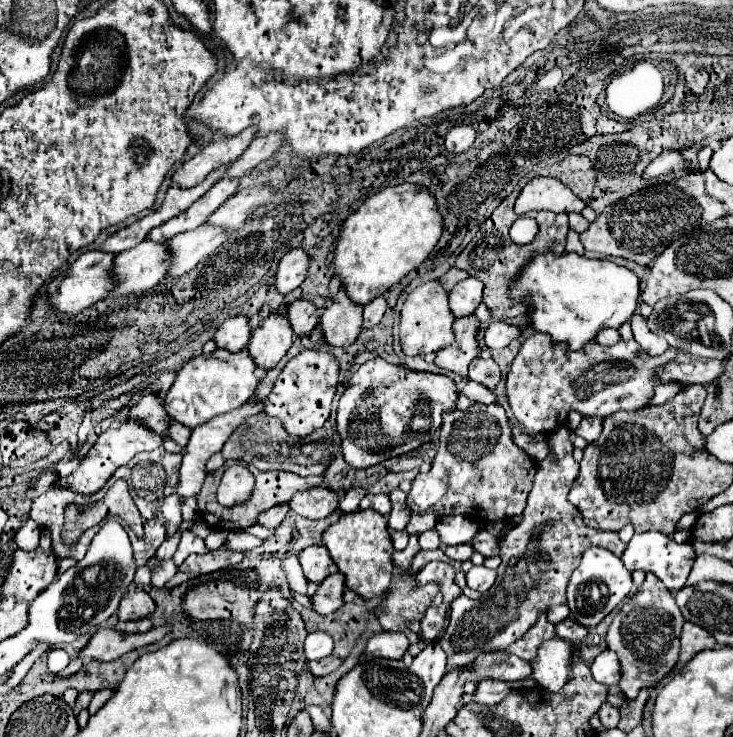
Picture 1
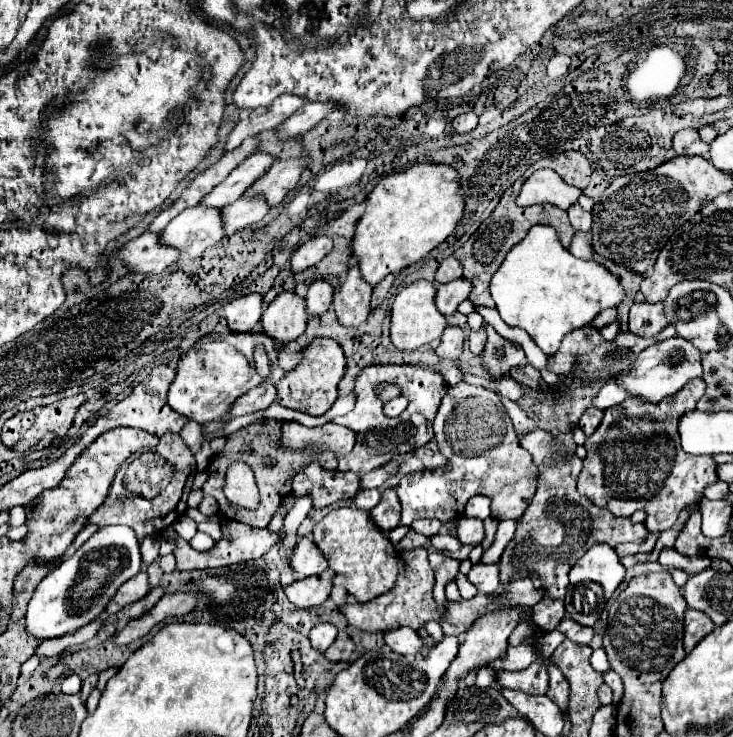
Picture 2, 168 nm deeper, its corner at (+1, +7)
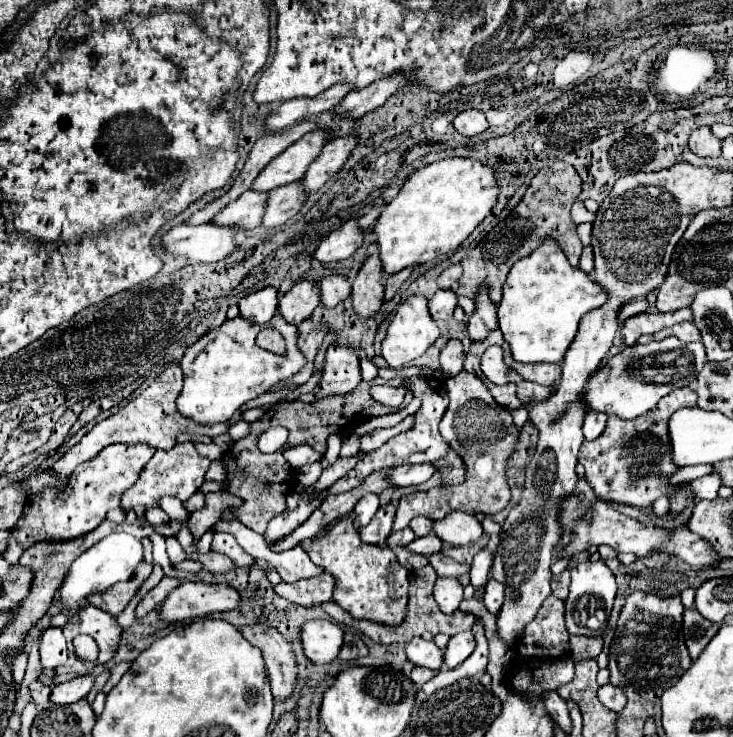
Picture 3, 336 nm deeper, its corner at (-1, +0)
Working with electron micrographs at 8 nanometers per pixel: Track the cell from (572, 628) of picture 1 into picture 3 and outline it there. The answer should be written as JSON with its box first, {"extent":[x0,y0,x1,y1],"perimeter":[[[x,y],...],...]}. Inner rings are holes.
{"extent":[570,636,602,662],"perimeter":[[[570,636],[570,656],[578,662],[584,658],[596,658],[602,652],[602,638]]]}

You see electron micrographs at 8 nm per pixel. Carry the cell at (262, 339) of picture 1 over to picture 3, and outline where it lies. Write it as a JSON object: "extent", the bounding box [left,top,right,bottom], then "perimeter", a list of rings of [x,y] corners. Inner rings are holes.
{"extent":[278,282,320,326],"perimeter":[[[298,282],[292,286],[290,292],[280,296],[278,314],[294,326],[300,326],[304,320],[308,320],[314,312],[314,308],[320,304],[320,292],[312,282]]]}

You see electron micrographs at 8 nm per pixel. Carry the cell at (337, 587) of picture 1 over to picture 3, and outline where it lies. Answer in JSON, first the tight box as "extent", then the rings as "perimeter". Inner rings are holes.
{"extent":[274,574,334,608],"perimeter":[[[320,574],[314,578],[306,578],[306,580],[298,580],[294,584],[286,584],[280,582],[274,586],[276,594],[286,598],[288,602],[312,608],[312,606],[320,606],[324,602],[332,600],[332,590],[334,590],[334,578],[330,574]]]}

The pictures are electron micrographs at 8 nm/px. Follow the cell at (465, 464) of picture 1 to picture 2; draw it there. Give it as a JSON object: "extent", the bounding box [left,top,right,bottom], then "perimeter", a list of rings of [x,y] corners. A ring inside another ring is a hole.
{"extent":[396,381,536,525],"perimeter":[[[460,381],[448,389],[448,393],[442,399],[442,405],[438,409],[438,415],[434,419],[434,435],[438,441],[438,447],[442,455],[446,455],[448,465],[442,469],[412,473],[400,479],[396,493],[402,505],[402,525],[412,525],[416,519],[434,517],[442,523],[448,523],[464,513],[464,507],[468,499],[474,495],[486,495],[492,499],[492,517],[494,519],[520,519],[530,505],[534,493],[536,493],[536,467],[532,463],[532,455],[520,447],[516,431],[512,427],[512,421],[500,401],[500,397],[486,389],[468,385],[466,381]]]}

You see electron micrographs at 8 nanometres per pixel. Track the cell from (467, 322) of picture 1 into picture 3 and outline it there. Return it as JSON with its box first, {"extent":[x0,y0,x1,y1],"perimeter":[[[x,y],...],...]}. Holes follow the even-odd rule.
{"extent":[440,340,464,376],"perimeter":[[[450,340],[442,348],[442,352],[440,352],[440,364],[442,364],[442,372],[446,376],[454,376],[454,374],[462,372],[464,350],[462,350],[462,342],[460,340]]]}

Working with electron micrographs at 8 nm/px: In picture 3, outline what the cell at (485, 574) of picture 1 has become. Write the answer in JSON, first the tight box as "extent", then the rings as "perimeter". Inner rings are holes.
{"extent":[484,578,504,614],"perimeter":[[[490,578],[486,584],[486,594],[484,594],[484,606],[488,608],[490,614],[498,614],[498,608],[502,608],[504,600],[504,588],[498,580]]]}

